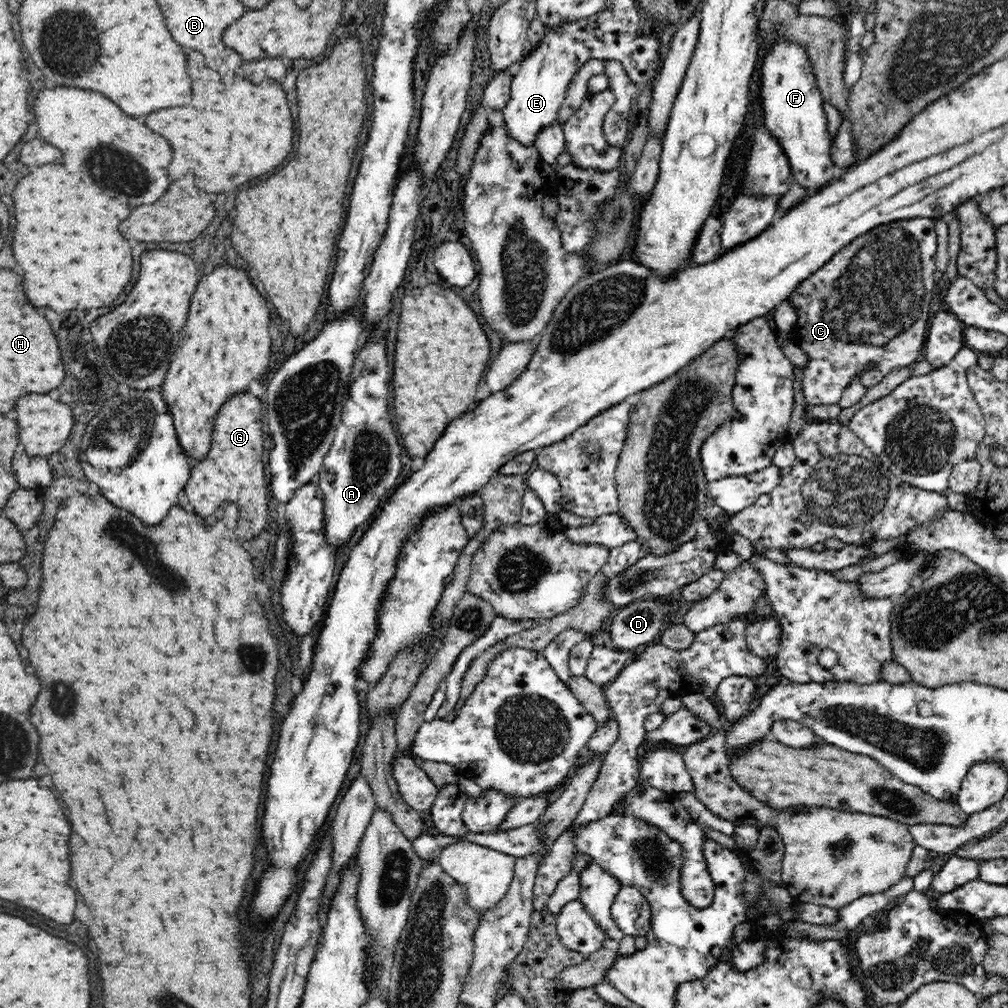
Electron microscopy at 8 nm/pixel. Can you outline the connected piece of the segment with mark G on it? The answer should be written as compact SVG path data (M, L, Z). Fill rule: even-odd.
M248 392L232 396L218 409L212 428L212 448L204 460L192 462L190 478L184 488L189 504L203 520L218 507L236 503L239 507L235 536L241 541L258 537L269 517L268 487L264 479L262 422L263 399Z

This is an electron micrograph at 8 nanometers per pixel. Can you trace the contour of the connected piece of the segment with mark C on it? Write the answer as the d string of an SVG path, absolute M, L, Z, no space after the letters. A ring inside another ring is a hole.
M914 217L911 219L895 220L892 223L879 224L876 228L871 228L867 233L862 233L856 239L851 240L841 251L835 252L825 265L822 265L816 272L813 272L806 280L803 280L790 293L788 301L795 308L798 315L796 331L794 335L795 343L807 354L808 364L803 369L802 391L806 398L807 405L836 405L842 397L842 393L847 388L854 377L858 375L858 383L866 389L879 384L893 371L910 368L916 361L921 360L923 348L929 327L928 310L932 302L932 294L938 283L934 281L935 260L937 251L937 234L935 231L935 221L933 218ZM869 363L876 363L875 368L869 368Z

